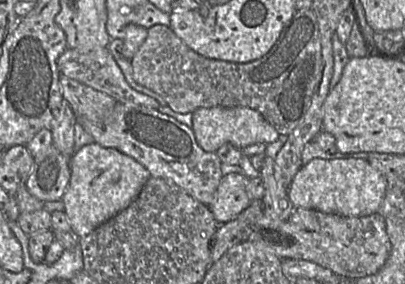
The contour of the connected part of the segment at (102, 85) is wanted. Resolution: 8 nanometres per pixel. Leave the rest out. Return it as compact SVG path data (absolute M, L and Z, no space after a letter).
M97 48L87 53L66 49L57 60L57 68L61 75L103 92L122 104L135 104L159 110L155 99L134 90L107 48Z

